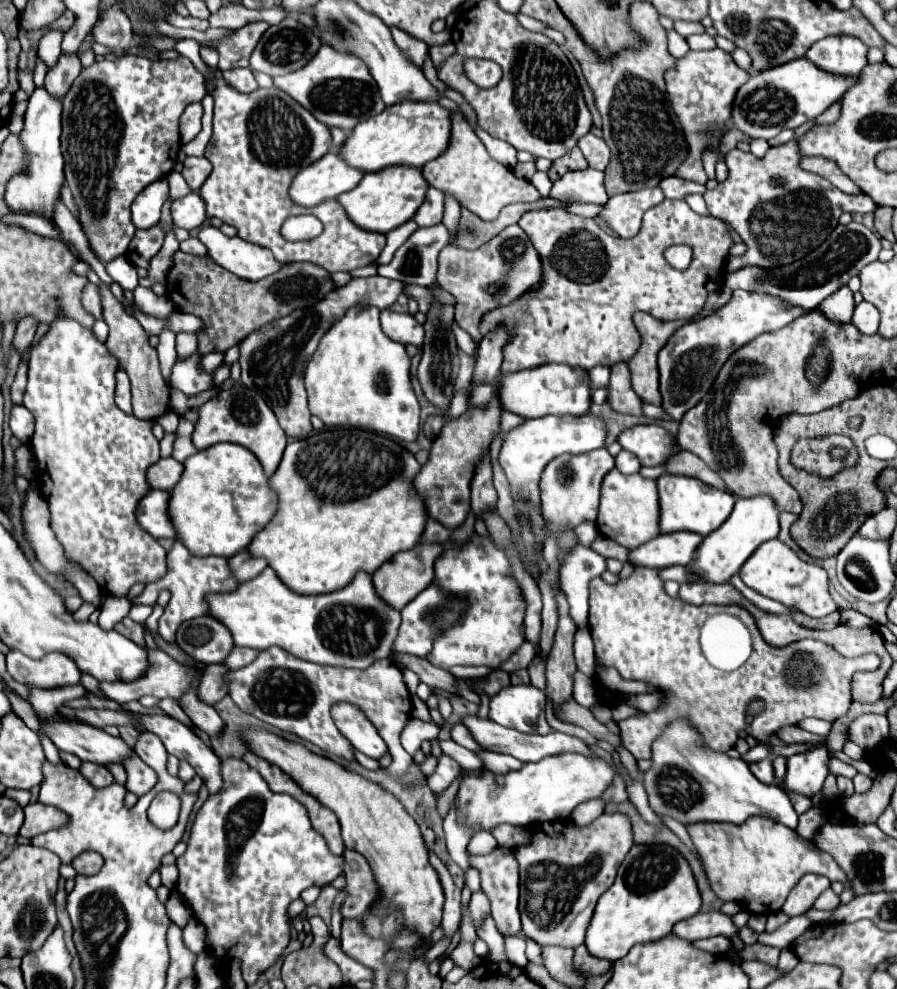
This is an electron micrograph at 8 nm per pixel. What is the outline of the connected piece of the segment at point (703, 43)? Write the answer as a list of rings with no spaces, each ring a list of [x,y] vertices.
[[[697,34],[697,36],[689,36],[687,44],[691,50],[711,50],[715,48],[715,40],[709,34]]]

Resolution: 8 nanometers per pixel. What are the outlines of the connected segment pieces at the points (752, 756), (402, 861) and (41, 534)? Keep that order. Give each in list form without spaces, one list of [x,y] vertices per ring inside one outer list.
[[[757,744],[755,748],[751,748],[747,754],[743,754],[741,758],[745,758],[745,762],[755,762],[755,760],[763,760],[763,758],[767,758],[769,756],[769,750],[767,750],[767,746],[763,746],[763,744]]]
[[[243,726],[239,728],[239,736],[249,752],[279,766],[285,774],[291,776],[293,782],[301,786],[303,792],[331,808],[341,822],[345,846],[367,858],[383,892],[381,902],[359,918],[369,936],[389,940],[393,938],[395,928],[401,926],[429,936],[441,924],[445,898],[439,876],[429,864],[429,854],[417,822],[407,814],[407,810],[393,794],[363,778],[361,774],[341,766],[339,762],[317,756],[303,744],[285,740],[265,728]]]
[[[33,490],[27,492],[27,500],[25,500],[25,506],[23,506],[23,524],[25,524],[27,540],[29,540],[31,546],[35,548],[35,554],[37,554],[39,562],[41,562],[49,572],[61,574],[61,576],[69,578],[69,582],[81,592],[81,598],[83,598],[85,602],[91,602],[91,604],[99,606],[99,604],[103,602],[103,598],[105,598],[103,590],[99,588],[97,582],[93,582],[93,578],[91,578],[77,562],[73,562],[73,560],[67,558],[67,554],[65,554],[61,542],[57,540],[57,536],[55,536],[55,532],[53,532],[53,528],[51,528],[51,512],[49,512],[49,506],[47,506],[47,502],[41,498],[41,494],[37,494],[37,492],[33,492]]]

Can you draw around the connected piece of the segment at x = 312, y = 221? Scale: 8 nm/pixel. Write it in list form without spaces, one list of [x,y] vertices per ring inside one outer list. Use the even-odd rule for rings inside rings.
[[[313,215],[302,218],[290,218],[282,225],[282,233],[287,233],[287,240],[300,241],[317,237],[323,231],[323,224]]]

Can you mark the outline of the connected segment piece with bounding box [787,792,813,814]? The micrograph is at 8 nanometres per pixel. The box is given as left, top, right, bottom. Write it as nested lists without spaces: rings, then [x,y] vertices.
[[[787,792],[787,796],[789,796],[789,800],[793,802],[793,808],[797,810],[797,814],[803,814],[805,810],[809,810],[813,804],[809,802],[809,798],[805,798],[805,796],[801,796],[801,794],[793,794],[793,792]]]

